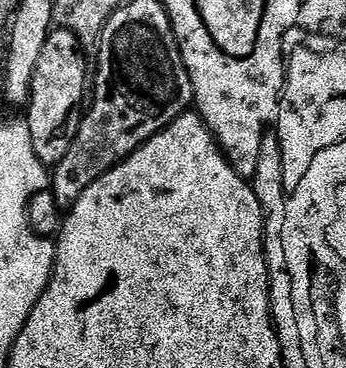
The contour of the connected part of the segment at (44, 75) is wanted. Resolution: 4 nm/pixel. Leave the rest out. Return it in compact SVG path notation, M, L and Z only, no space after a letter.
M56 27L50 33L46 45L42 45L38 69L34 69L32 96L26 104L26 118L34 153L38 153L38 161L42 161L49 169L55 168L56 163L66 157L80 127L81 116L72 114L79 109L80 102L86 99L90 87L90 63L84 60L83 54L85 52L78 37L74 37L74 33L65 27Z

